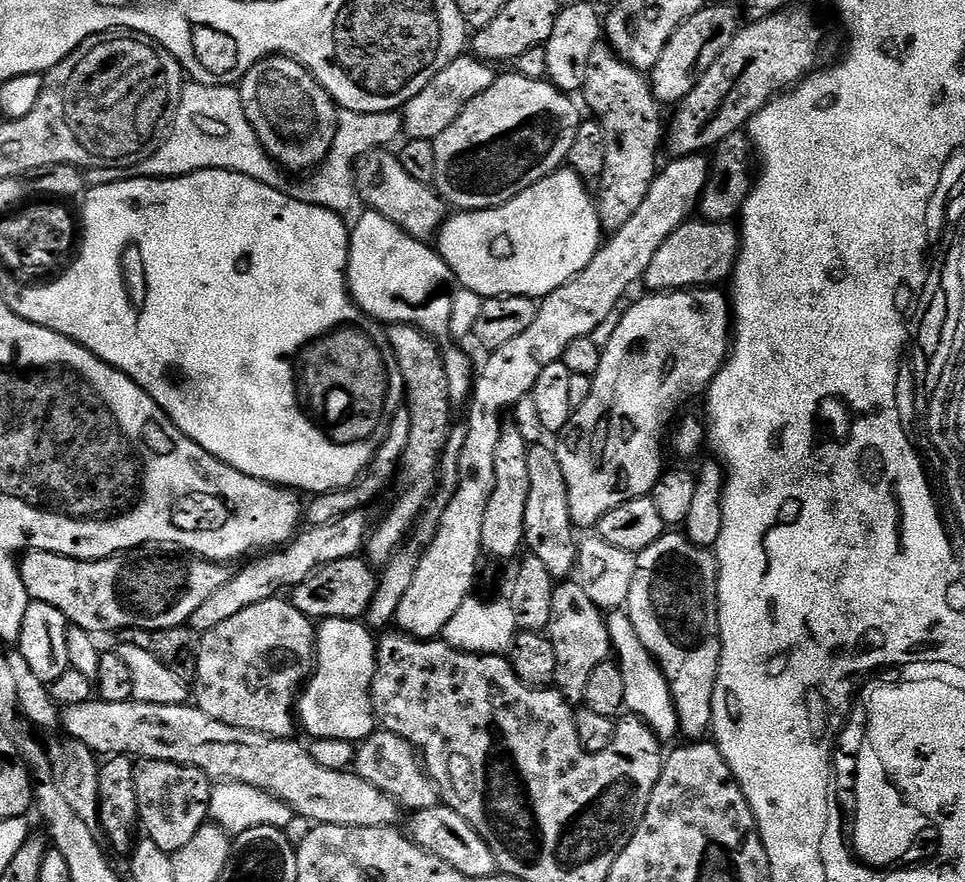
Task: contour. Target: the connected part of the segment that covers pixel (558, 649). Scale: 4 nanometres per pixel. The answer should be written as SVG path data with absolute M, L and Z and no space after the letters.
M557 583L546 635L554 646L556 659L554 686L568 699L569 705L579 705L584 699L586 682L590 679L590 673L602 661L609 659L613 651L605 613L594 602L590 602L590 597L586 595L586 590L582 590L580 584Z

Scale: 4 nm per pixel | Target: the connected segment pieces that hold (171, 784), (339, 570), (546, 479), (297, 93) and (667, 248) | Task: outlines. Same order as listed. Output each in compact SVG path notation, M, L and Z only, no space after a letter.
M140 760L136 764L136 789L138 790L138 810L140 824L145 828L147 839L154 841L161 850L169 854L182 850L202 825L209 823L210 802L214 784L202 770L185 764L175 764L165 760Z
M351 556L342 562L330 562L291 589L290 601L313 622L322 620L360 620L370 606L376 590L378 572L367 559Z
M541 442L528 449L526 462L530 473L530 499L526 502L524 543L531 555L545 563L553 581L560 582L575 573L578 529L572 522L570 494L566 486L566 474L562 474L562 462L558 462L556 457L557 449L547 448L546 445Z
M268 56L244 75L238 91L254 134L275 164L289 174L308 174L323 164L338 134L340 112L332 95L307 68L289 56Z
M703 218L689 219L678 226L678 230L674 230L674 234L662 242L662 246L658 246L658 254L654 254L644 275L643 287L658 293L723 285L723 280L725 283L736 271L741 239L741 229L735 223L727 220L714 222Z

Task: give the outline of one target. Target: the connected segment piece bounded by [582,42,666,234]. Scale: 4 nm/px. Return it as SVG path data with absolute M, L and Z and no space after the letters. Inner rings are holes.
M607 42L594 46L590 54L590 66L586 70L586 82L582 89L582 97L588 103L593 117L600 121L602 130L606 130L606 170L602 170L602 178L598 185L598 211L600 213L600 226L605 233L611 234L626 226L642 202L646 199L646 190L654 182L658 171L656 155L660 152L660 139L665 139L666 124L660 121L662 105L652 93L652 81L641 69L628 64Z

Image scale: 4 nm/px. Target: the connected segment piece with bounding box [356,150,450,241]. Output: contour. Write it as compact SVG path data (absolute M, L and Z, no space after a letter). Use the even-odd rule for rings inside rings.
M392 150L368 152L356 164L356 194L364 200L369 209L382 218L390 218L394 226L406 230L416 240L427 241L428 236L435 237L444 225L450 208L443 196L430 184L418 182L418 178L410 178L402 166L399 155Z

